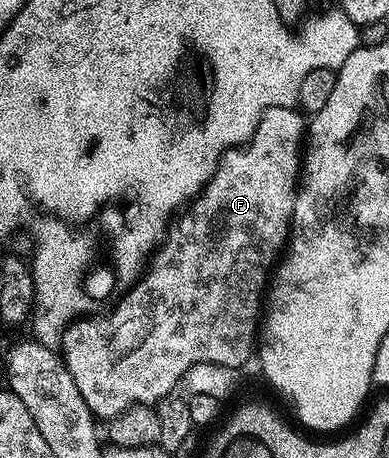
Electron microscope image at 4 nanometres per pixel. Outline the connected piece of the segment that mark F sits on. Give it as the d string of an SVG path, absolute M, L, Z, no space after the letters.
M274 106L266 110L248 142L224 154L223 161L208 180L207 187L174 219L173 225L168 229L167 237L155 250L149 265L142 271L138 281L128 289L132 290L112 308L111 315L97 320L93 319L93 316L83 316L66 329L61 343L62 359L96 419L112 420L134 403L155 404L160 399L168 397L176 389L186 370L197 362L213 362L228 368L238 368L237 366L246 364L250 354L252 357L257 346L257 331L261 326L261 307L265 302L265 291L268 289L273 267L281 251L286 247L291 233L297 183L301 177L301 147L305 142L305 118L303 122L302 117L304 118L304 115L298 109L290 106Z

